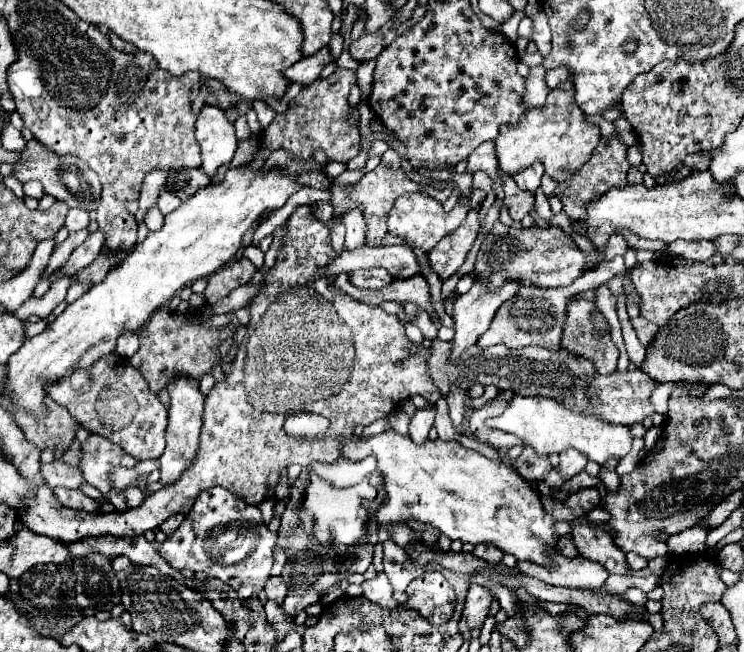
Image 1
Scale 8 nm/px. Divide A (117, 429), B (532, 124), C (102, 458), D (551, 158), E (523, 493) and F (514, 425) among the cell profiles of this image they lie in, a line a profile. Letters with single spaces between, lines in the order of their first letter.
A
B D
C
E
F

